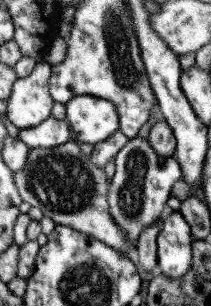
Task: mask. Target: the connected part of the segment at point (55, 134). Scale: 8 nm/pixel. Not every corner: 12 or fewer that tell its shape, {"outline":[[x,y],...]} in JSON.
{"outline":[[49,116],[35,127],[20,129],[27,147],[69,142],[68,123]]}

